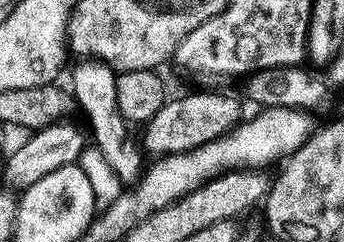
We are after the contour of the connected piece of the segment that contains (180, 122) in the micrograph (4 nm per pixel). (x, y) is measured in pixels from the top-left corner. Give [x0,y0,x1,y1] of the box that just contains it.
[140,91,239,157]

